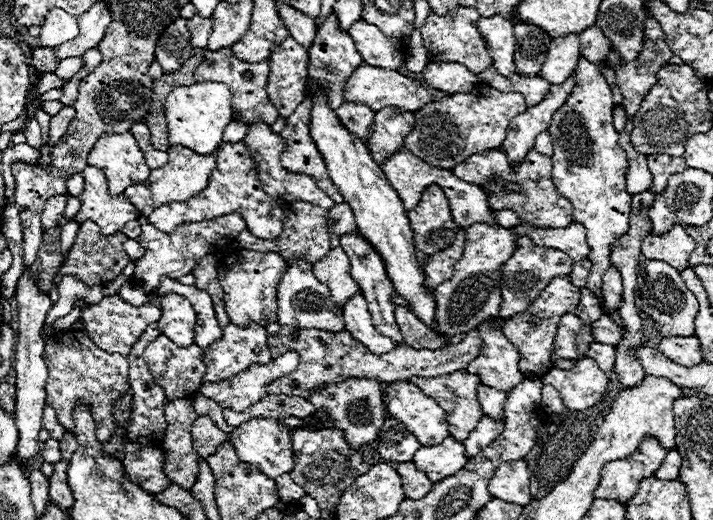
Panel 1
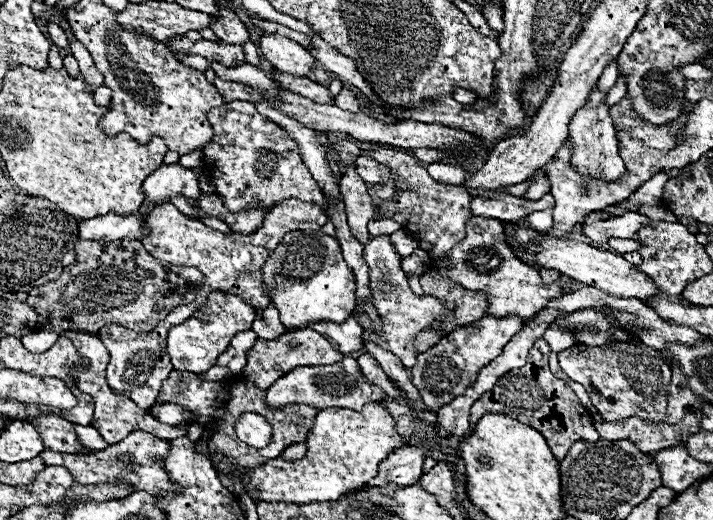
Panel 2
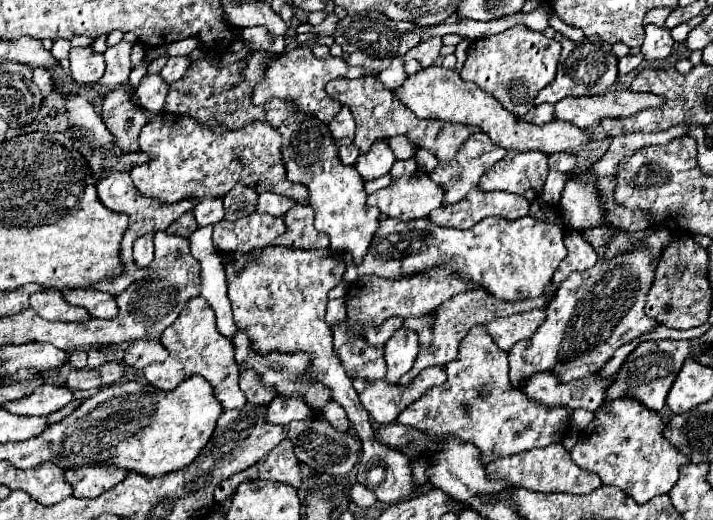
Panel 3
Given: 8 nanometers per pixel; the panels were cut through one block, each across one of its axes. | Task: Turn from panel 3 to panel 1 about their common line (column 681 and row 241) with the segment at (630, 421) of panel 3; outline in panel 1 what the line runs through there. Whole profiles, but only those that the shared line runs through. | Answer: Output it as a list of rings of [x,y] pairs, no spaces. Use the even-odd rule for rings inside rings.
[[[458,228],[454,242],[446,250],[440,250],[432,256],[426,256],[426,262],[422,264],[422,268],[424,268],[424,282],[426,282],[424,286],[430,292],[434,292],[436,286],[442,284],[444,280],[452,278],[454,264],[462,258],[464,244],[466,244],[466,228]]]

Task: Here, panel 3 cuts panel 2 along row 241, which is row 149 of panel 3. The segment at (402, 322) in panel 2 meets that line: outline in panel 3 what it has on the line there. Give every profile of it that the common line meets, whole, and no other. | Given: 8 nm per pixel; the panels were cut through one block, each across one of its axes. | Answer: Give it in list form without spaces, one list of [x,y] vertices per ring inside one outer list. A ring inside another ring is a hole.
[[[376,142],[376,144],[372,144],[372,148],[364,156],[358,158],[354,168],[360,172],[360,176],[364,180],[374,180],[374,178],[388,174],[394,160],[396,158],[394,158],[390,146],[386,142]]]

